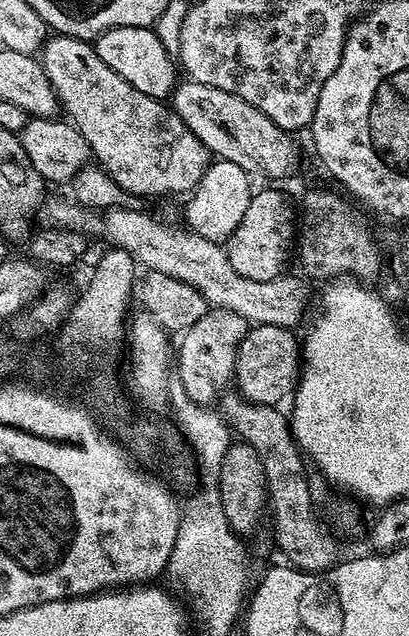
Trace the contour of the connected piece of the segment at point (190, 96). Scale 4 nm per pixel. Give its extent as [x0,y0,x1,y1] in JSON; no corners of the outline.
[171,79,299,179]

